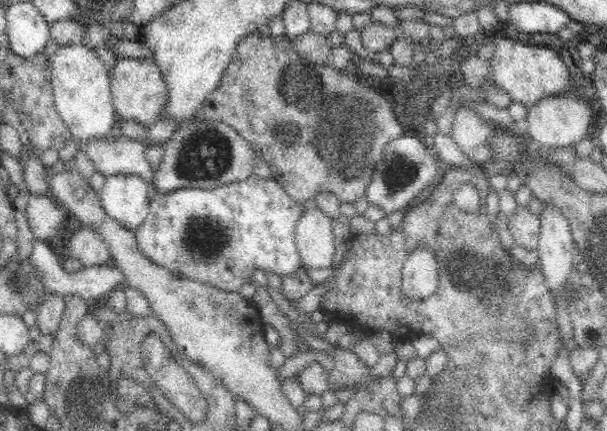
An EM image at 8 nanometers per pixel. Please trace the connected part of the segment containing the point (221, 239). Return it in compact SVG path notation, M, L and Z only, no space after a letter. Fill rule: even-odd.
M256 175L213 189L159 192L150 200L143 223L132 230L134 248L176 277L237 292L257 268L279 275L301 265L294 237L303 209L275 180Z

